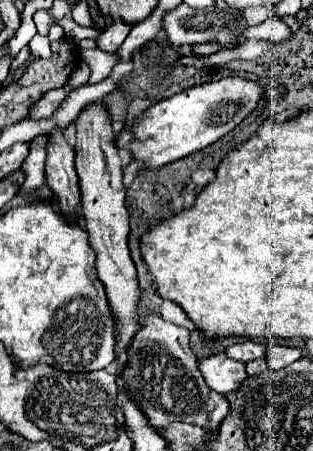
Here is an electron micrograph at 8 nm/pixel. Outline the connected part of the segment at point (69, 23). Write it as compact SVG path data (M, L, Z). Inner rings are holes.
M64 17L58 24L64 29L66 40L71 40L74 44L86 38L97 39L101 35L100 29L82 27L72 18Z

